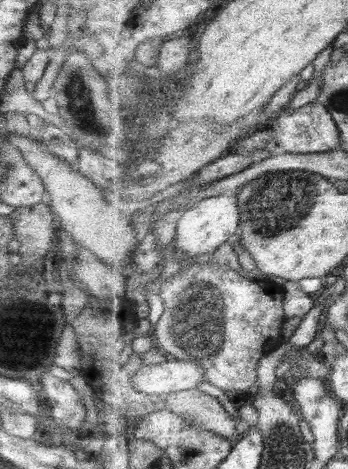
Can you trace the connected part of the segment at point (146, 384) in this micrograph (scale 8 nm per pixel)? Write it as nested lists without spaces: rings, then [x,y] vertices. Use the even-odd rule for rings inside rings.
[[[175,359],[160,364],[145,363],[135,374],[134,387],[140,393],[161,397],[198,388],[206,379],[201,363]]]

